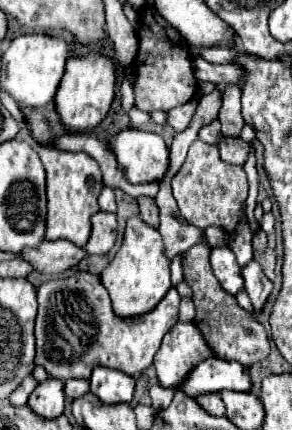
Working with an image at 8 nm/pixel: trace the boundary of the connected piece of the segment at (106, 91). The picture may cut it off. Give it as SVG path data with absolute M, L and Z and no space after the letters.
M89 53L85 57L69 57L63 81L55 95L55 107L63 125L69 127L71 131L85 131L99 125L115 99L115 83L117 83L115 65L107 55Z

